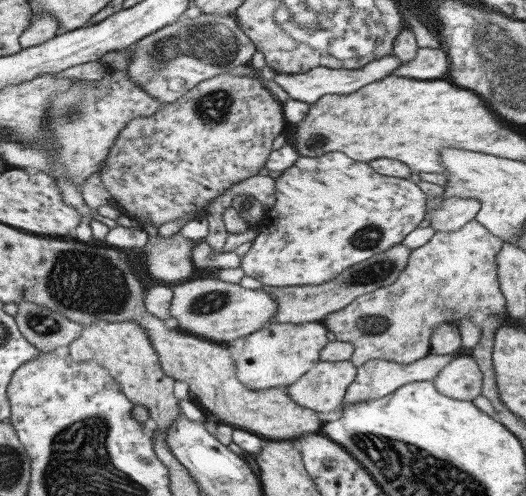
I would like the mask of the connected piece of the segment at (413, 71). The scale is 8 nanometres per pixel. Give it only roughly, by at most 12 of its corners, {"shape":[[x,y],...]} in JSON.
{"shape":[[418,47],[411,63],[389,75],[447,79],[442,49]]}

